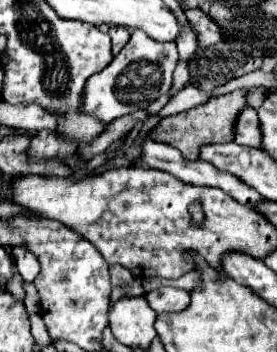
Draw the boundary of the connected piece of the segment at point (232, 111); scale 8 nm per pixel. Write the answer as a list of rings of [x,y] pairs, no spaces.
[[[232,91],[232,93],[226,93],[226,95],[210,97],[206,103],[202,103],[198,107],[192,107],[192,109],[178,113],[178,115],[164,117],[158,123],[158,129],[154,129],[154,133],[150,133],[150,139],[160,141],[160,143],[170,143],[176,149],[180,149],[180,153],[186,159],[194,161],[194,159],[198,159],[198,151],[200,151],[202,145],[232,141],[232,125],[236,121],[238,111],[242,109],[242,105],[246,107],[244,91]]]

